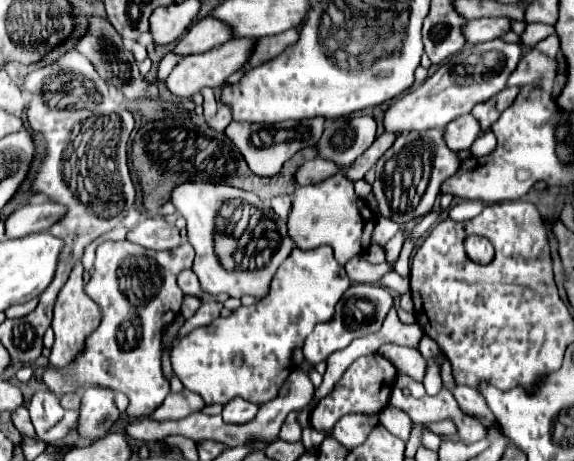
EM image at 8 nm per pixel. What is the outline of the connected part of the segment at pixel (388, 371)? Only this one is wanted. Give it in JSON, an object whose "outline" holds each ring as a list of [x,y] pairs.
{"outline":[[[363,355],[351,363],[351,367],[345,371],[341,381],[335,385],[335,389],[323,397],[315,409],[311,411],[311,427],[317,431],[331,431],[335,423],[347,415],[347,413],[359,413],[359,411],[381,411],[391,395],[391,387],[395,383],[395,367],[391,361],[387,361],[383,355]]]}

